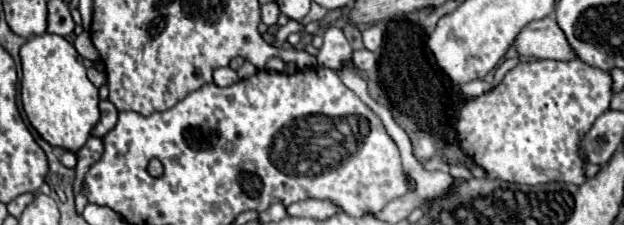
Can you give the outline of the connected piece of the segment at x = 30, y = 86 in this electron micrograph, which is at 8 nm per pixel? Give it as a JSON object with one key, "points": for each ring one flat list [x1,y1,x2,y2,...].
{"points":[[40,34,30,38,22,48,20,48,20,60,22,60,22,106,24,112,30,120,30,124,36,128,36,132,52,146,60,146,64,150,76,152,86,144,90,138,90,130,96,126,100,118,98,110,98,88,88,80,86,76,86,66,82,56,76,52,76,48,58,34]]}

